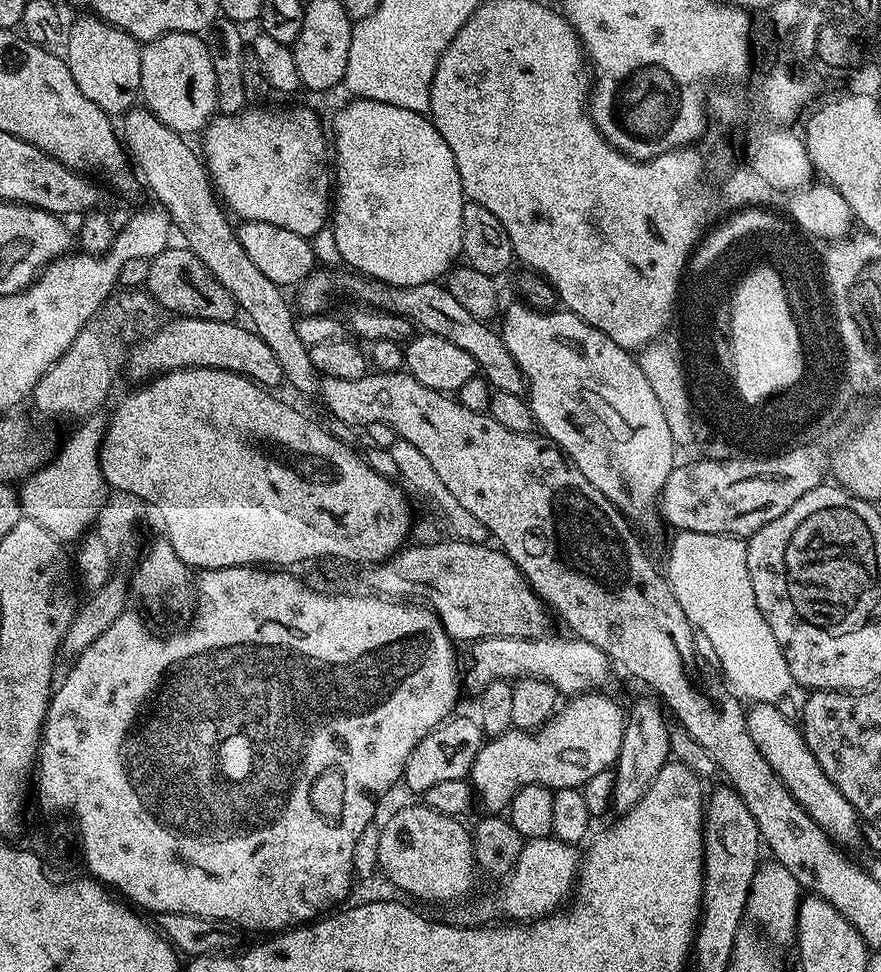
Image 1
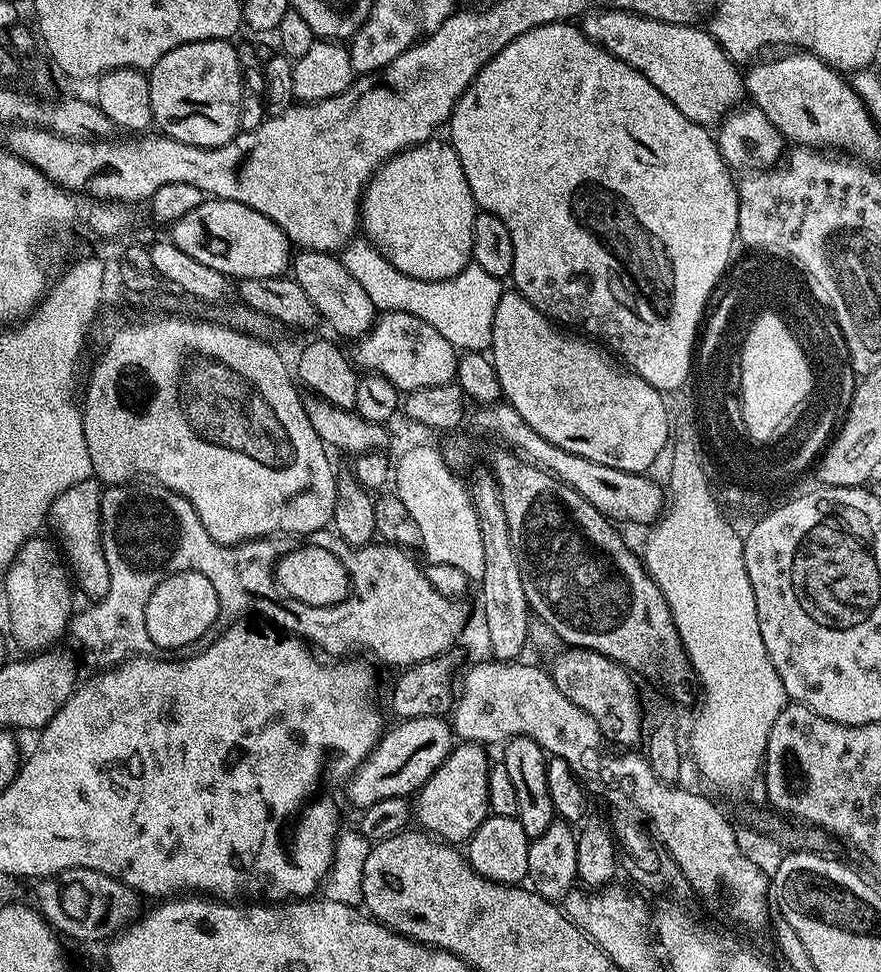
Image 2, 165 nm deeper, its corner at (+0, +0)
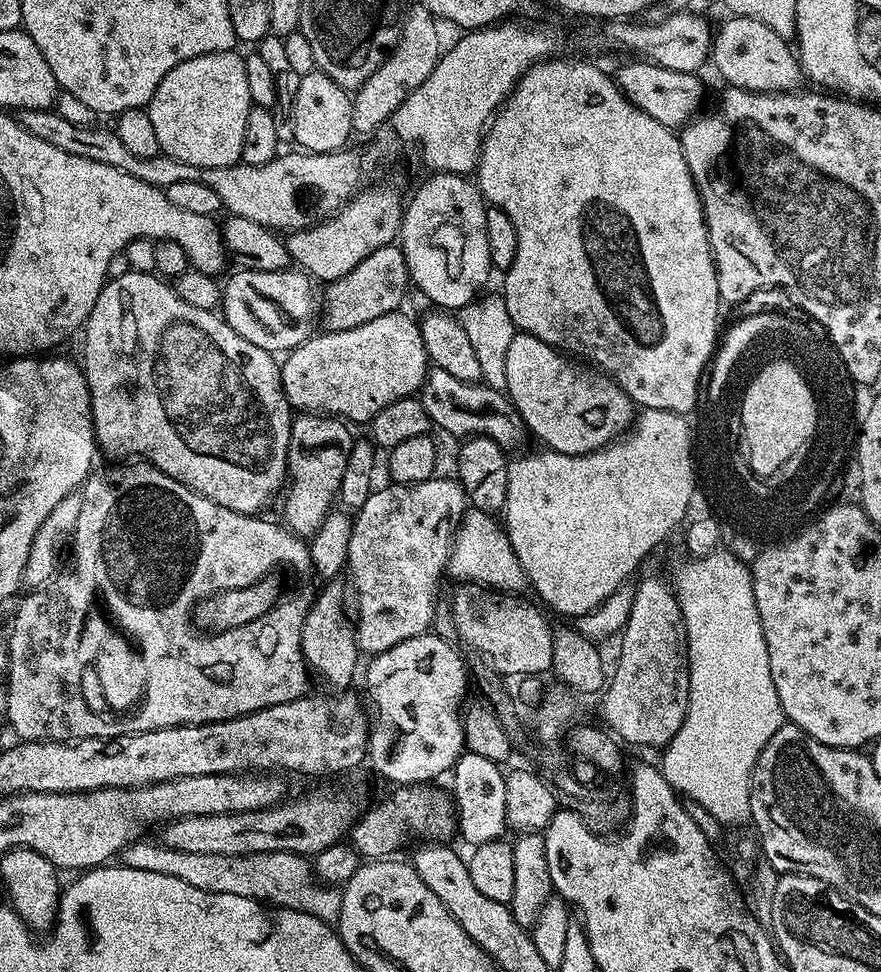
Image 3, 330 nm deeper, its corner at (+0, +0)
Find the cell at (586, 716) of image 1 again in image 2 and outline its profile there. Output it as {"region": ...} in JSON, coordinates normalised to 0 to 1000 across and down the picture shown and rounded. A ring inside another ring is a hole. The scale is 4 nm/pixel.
{"region":[[[522,763],[497,788],[497,792],[477,812],[470,823],[470,844],[482,857],[504,866],[530,866],[556,838],[554,830],[554,791],[556,783],[551,766]]]}

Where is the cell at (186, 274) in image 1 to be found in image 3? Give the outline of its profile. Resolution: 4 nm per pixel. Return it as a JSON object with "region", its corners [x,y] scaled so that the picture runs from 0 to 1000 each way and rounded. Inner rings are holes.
{"region":[[[447,251],[430,254],[419,265],[413,265],[406,274],[397,278],[397,281],[376,289],[369,295],[370,305],[368,307],[367,303],[365,307],[363,325],[365,333],[369,333],[367,336],[371,341],[387,342],[448,321],[460,312],[465,293],[467,284],[459,259]]]}

